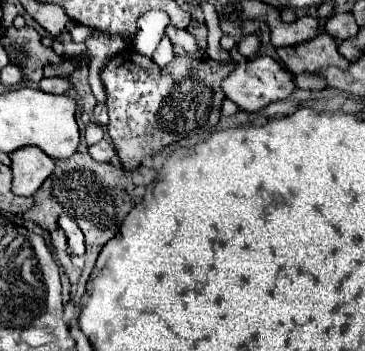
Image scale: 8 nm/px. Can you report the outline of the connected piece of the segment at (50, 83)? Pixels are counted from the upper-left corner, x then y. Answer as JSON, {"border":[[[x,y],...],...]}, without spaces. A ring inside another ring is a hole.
{"border":[[[52,77],[52,79],[42,79],[38,83],[38,89],[44,91],[44,93],[64,93],[66,89],[70,87],[70,81],[68,79],[62,79],[62,77]]]}

